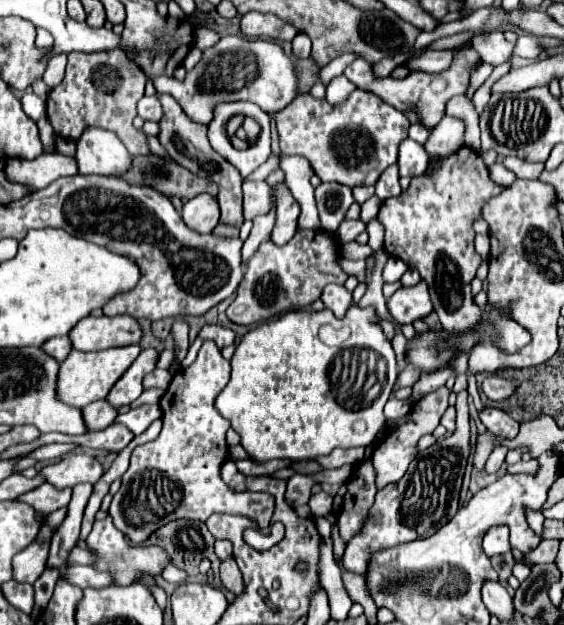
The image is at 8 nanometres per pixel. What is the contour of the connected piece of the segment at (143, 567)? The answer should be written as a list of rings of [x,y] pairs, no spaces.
[[[106,515],[102,521],[94,521],[94,527],[86,539],[86,547],[90,553],[96,555],[96,571],[108,571],[112,575],[112,585],[132,585],[136,581],[142,581],[144,575],[158,577],[162,575],[164,567],[172,565],[172,559],[162,547],[154,545],[128,545],[124,539],[124,533],[114,527],[112,517]]]

